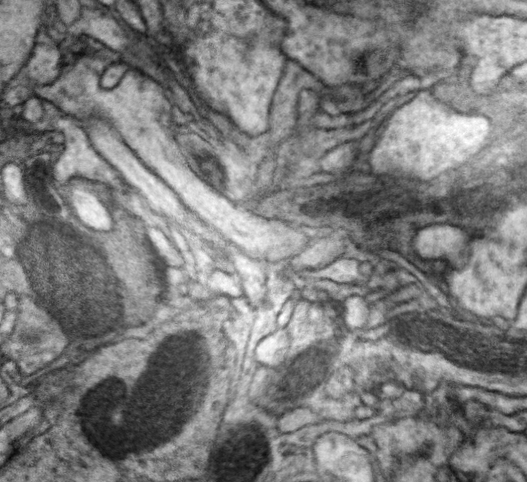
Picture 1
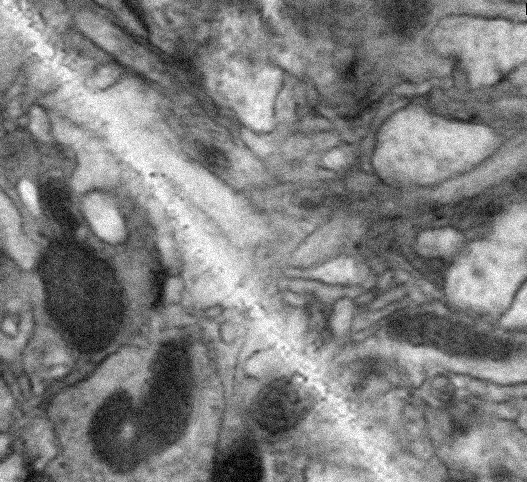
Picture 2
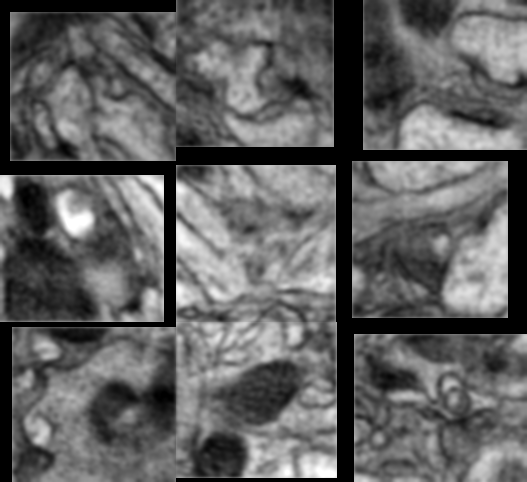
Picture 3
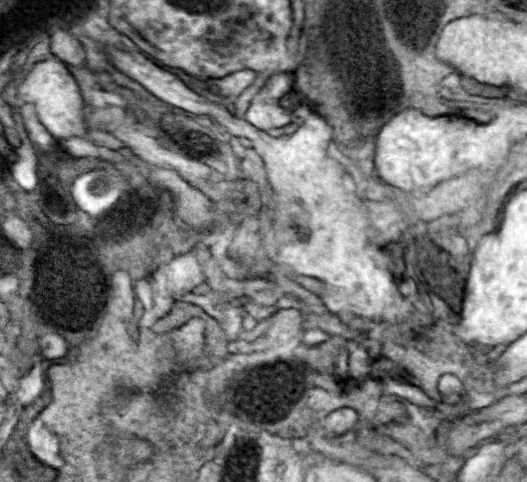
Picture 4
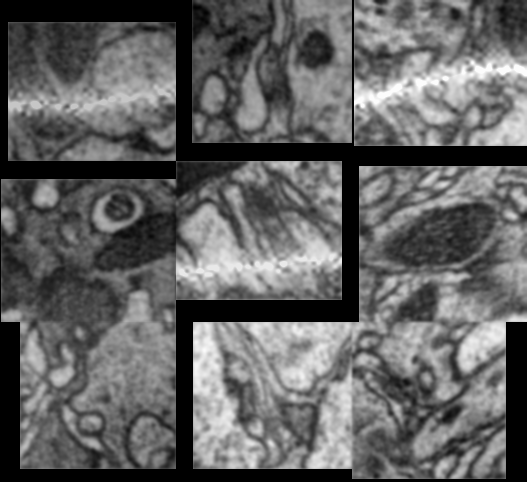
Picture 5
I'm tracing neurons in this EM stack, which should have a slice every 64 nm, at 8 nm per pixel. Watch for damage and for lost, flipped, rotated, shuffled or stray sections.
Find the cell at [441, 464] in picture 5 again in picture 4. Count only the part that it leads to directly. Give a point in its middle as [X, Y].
[477, 470]

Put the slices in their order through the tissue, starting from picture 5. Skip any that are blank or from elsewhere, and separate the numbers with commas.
5, 4, 3, 2, 1

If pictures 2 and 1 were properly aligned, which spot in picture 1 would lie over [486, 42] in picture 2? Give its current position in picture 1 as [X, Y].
[490, 39]

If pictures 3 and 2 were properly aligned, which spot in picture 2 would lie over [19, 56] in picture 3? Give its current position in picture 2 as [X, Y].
[19, 58]

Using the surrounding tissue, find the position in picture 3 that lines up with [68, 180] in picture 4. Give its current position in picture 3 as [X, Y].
[47, 190]

